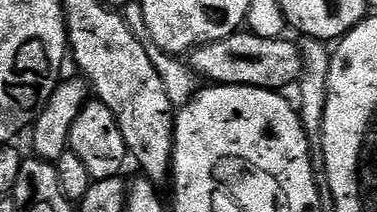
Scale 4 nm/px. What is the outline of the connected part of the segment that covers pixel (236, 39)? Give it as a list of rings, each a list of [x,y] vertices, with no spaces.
[[[239,31],[232,34],[231,37],[225,37],[207,45],[199,45],[197,49],[190,50],[188,65],[199,78],[207,77],[207,82],[216,85],[251,85],[261,89],[282,91],[285,90],[285,85],[293,86],[302,76],[302,55],[299,46],[286,40],[282,37],[264,39],[249,31]]]

